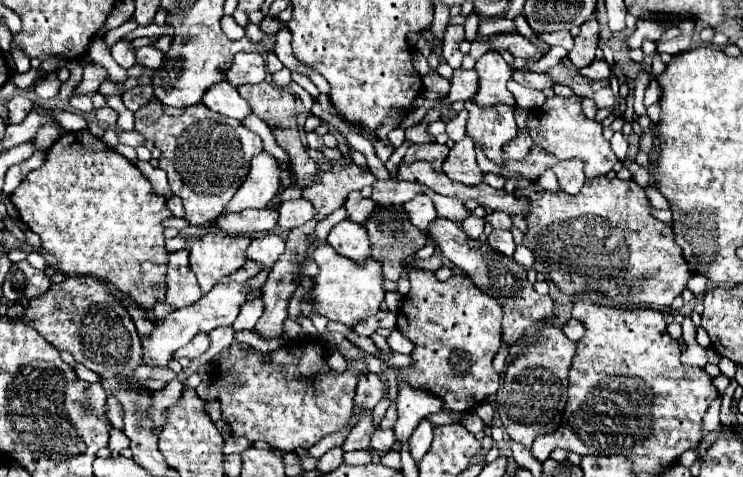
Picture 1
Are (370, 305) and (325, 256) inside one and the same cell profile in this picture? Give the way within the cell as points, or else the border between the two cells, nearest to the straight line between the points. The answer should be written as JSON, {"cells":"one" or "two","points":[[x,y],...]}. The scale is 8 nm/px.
{"cells":"one","points":[[353,277]]}

